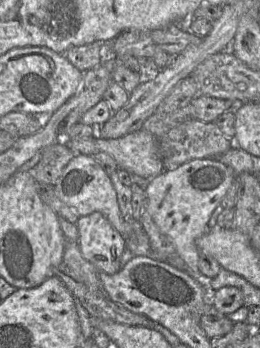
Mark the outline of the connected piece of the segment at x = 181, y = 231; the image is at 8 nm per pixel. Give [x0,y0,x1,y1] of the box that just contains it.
[145,158,235,305]

